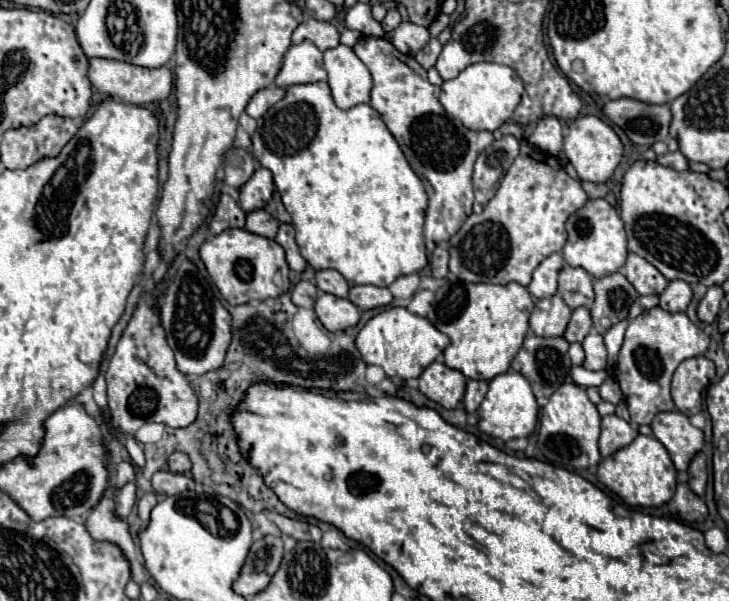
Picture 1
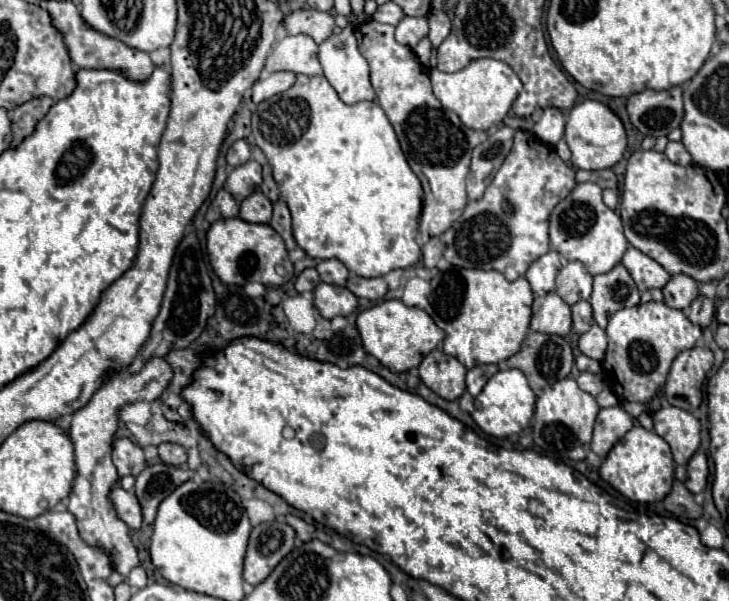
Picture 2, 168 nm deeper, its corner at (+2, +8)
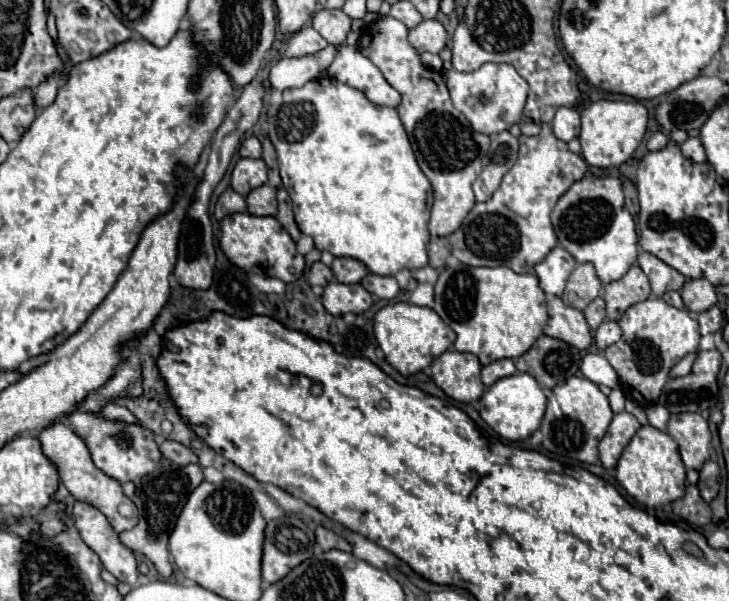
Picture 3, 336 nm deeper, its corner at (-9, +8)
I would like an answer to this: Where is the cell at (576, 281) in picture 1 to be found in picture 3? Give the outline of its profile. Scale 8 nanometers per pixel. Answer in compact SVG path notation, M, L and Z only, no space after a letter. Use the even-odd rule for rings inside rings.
M581 263L567 279L567 287L563 293L563 303L575 309L585 309L601 289L601 281L591 263Z

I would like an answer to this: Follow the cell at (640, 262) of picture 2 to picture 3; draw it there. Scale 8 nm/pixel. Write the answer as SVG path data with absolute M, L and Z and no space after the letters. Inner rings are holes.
M641 251L637 257L637 263L649 277L653 295L663 297L663 293L667 293L667 291L681 291L685 277L677 269L673 269L667 263L663 263L661 259L657 259L655 255Z

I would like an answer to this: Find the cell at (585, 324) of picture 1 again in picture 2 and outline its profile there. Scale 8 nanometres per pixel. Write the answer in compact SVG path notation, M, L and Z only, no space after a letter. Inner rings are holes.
M580 301L576 305L572 305L572 329L574 333L582 335L584 331L588 331L588 327L592 327L594 319L592 319L592 307L588 301Z

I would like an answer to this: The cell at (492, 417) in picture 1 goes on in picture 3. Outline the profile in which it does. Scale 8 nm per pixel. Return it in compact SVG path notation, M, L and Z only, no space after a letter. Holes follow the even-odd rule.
M527 373L509 375L495 381L483 393L479 415L501 437L509 441L521 441L521 439L527 439L535 429L539 429L545 413L545 403L548 403L547 396L551 395L553 395L553 389L544 388L539 383L535 383L533 375L527 375Z

